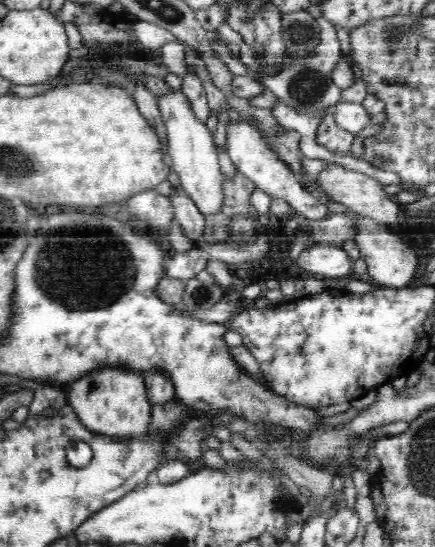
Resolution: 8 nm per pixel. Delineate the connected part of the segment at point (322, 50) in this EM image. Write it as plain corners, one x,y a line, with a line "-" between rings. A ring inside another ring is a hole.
319,16
316,22
323,29
323,34
314,53
299,61
295,60
294,64
289,68
282,69
277,76
266,77
263,80
266,90
272,91
281,102
293,110
302,112
302,114
329,111
331,107
333,108
340,102
342,93
342,89
336,86
332,80
332,72
341,60
341,45
337,38
335,26
325,20
324,16

